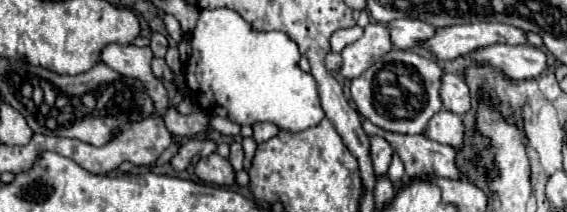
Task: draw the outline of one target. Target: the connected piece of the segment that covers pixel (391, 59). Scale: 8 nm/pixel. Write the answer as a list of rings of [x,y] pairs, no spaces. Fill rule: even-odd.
[[[389,50],[381,60],[367,68],[359,78],[351,80],[351,98],[357,112],[371,120],[375,126],[399,132],[419,134],[427,128],[427,122],[443,108],[441,100],[443,68],[413,50]]]

